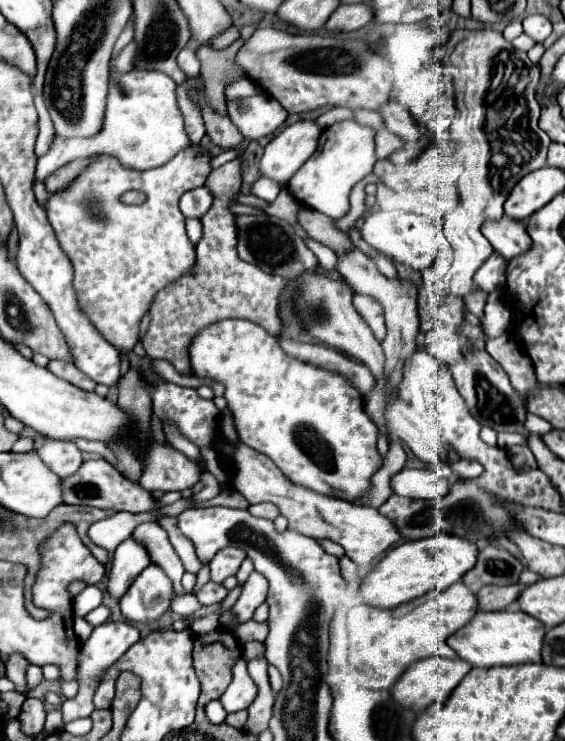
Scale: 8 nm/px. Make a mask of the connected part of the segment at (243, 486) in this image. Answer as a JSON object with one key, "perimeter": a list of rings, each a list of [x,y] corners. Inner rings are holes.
{"perimeter":[[[239,443],[233,451],[233,459],[229,459],[233,469],[233,477],[229,485],[237,489],[249,503],[273,503],[279,513],[289,521],[289,529],[313,539],[331,539],[345,549],[357,565],[367,565],[385,553],[391,545],[395,545],[401,535],[395,531],[395,525],[383,517],[373,507],[359,507],[347,503],[343,499],[331,499],[325,495],[315,495],[313,491],[303,491],[301,487],[291,485],[291,481],[275,467],[275,463],[267,455],[259,455],[259,451]]]}

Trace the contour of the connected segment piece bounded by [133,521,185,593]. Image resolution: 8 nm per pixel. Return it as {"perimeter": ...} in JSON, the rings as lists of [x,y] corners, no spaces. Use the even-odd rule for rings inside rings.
{"perimeter":[[[151,521],[151,523],[141,523],[135,531],[133,531],[133,539],[137,543],[141,543],[149,557],[151,557],[151,563],[159,565],[167,577],[173,581],[175,585],[175,591],[177,593],[183,593],[183,587],[181,587],[181,577],[185,573],[183,565],[181,565],[181,559],[175,555],[175,549],[173,545],[169,543],[169,535],[167,531],[157,523],[157,521]]]}

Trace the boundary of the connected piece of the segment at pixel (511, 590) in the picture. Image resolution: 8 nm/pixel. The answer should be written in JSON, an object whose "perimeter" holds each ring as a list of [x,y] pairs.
{"perimeter":[[[511,585],[511,587],[481,587],[477,591],[477,601],[479,601],[479,609],[487,609],[487,611],[501,611],[507,609],[509,605],[515,603],[519,591],[523,589],[523,585]]]}

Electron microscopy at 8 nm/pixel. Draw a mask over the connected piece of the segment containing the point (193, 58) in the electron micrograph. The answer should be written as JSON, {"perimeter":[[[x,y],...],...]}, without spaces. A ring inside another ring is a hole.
{"perimeter":[[[185,47],[185,49],[177,55],[177,65],[179,65],[179,69],[181,69],[187,77],[197,77],[197,75],[199,75],[201,63],[199,63],[199,59],[197,59],[197,55],[195,55],[195,51],[193,51],[191,47]]]}

